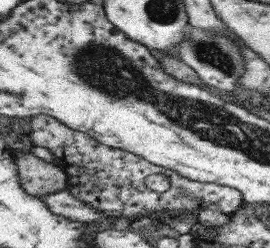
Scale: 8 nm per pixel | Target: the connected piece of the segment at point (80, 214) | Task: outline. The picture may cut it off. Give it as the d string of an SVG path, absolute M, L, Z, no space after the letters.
M68 189L41 196L43 202L59 216L66 216L71 220L88 223L99 218L108 217L106 214L83 202L78 196L71 194Z

